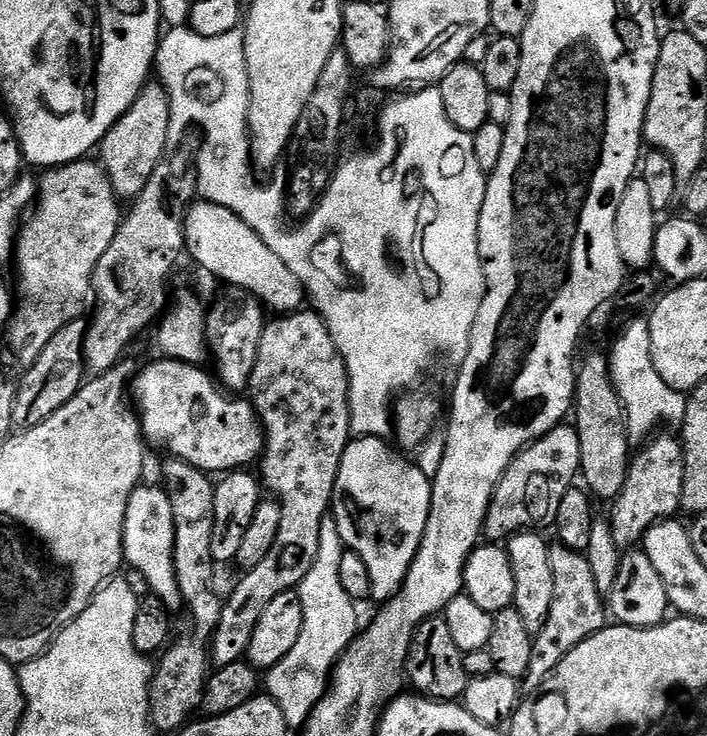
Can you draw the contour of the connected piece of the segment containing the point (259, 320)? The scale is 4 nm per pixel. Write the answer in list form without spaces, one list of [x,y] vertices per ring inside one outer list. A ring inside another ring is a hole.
[[[221,287],[221,292],[207,305],[206,338],[211,359],[216,359],[215,379],[221,388],[232,394],[249,387],[254,362],[258,358],[258,350],[262,342],[262,334],[266,323],[266,309],[254,294],[241,288]]]

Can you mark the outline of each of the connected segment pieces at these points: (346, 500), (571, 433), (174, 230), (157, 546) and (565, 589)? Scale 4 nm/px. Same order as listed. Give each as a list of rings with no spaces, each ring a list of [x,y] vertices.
[[[361,436],[349,439],[342,454],[340,469],[332,491],[330,514],[336,519],[336,529],[347,551],[358,554],[370,570],[370,590],[373,601],[387,602],[400,593],[404,579],[420,549],[426,522],[432,505],[432,481],[419,463],[407,460],[387,439],[379,436]]]
[[[561,426],[550,430],[517,454],[510,462],[508,469],[502,474],[492,495],[492,501],[484,519],[483,539],[488,542],[504,542],[518,532],[540,530],[543,529],[543,524],[555,525],[558,505],[562,503],[562,497],[566,495],[568,488],[577,483],[581,454],[582,446],[578,446],[578,434],[575,427],[572,426]]]
[[[169,155],[167,158],[161,160],[160,165],[154,170],[154,174],[150,174],[150,182],[146,182],[146,190],[142,190],[142,194],[138,194],[136,199],[131,201],[129,210],[127,209],[126,215],[120,221],[120,229],[114,234],[114,242],[110,242],[110,246],[106,250],[106,254],[102,254],[102,258],[98,262],[98,266],[94,270],[92,275],[92,290],[94,293],[94,308],[96,304],[96,313],[92,316],[92,321],[89,319],[86,324],[86,331],[84,333],[84,366],[85,369],[92,376],[101,376],[116,367],[117,364],[121,363],[124,351],[132,344],[132,339],[147,326],[148,323],[151,325],[153,321],[157,319],[165,311],[166,308],[166,296],[164,300],[164,283],[168,280],[168,275],[172,272],[172,267],[176,264],[176,259],[179,258],[180,252],[185,251],[184,247],[184,219],[188,213],[190,205],[197,199],[198,193],[196,191],[196,170],[191,159],[188,160],[184,156],[172,156]]]
[[[141,483],[134,494],[130,494],[130,502],[126,502],[122,542],[127,567],[145,576],[149,593],[157,596],[169,612],[179,613],[184,607],[184,599],[178,590],[178,578],[174,570],[173,506],[170,505],[169,496],[164,493],[163,487]]]
[[[559,542],[553,543],[550,547],[550,570],[554,574],[554,602],[550,602],[546,626],[542,626],[542,630],[532,637],[530,670],[522,681],[523,691],[528,694],[539,693],[562,658],[570,654],[570,650],[606,627],[606,598],[594,582],[593,571],[590,570],[585,553],[570,550]]]

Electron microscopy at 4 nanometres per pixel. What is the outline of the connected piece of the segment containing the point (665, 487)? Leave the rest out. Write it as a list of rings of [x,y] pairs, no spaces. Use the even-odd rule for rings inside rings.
[[[675,435],[660,436],[649,439],[643,445],[640,453],[631,457],[628,473],[626,474],[626,486],[622,486],[622,494],[611,501],[612,513],[607,517],[614,534],[614,542],[622,550],[628,550],[643,541],[644,535],[651,530],[660,520],[673,519],[681,511],[682,482],[684,481],[684,445]]]

